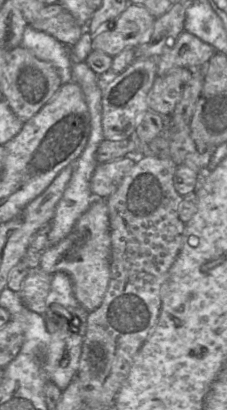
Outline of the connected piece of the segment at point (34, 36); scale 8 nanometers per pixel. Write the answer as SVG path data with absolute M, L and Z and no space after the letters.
M26 26L22 44L36 58L50 63L58 71L62 83L72 81L73 61L64 44L53 36Z

